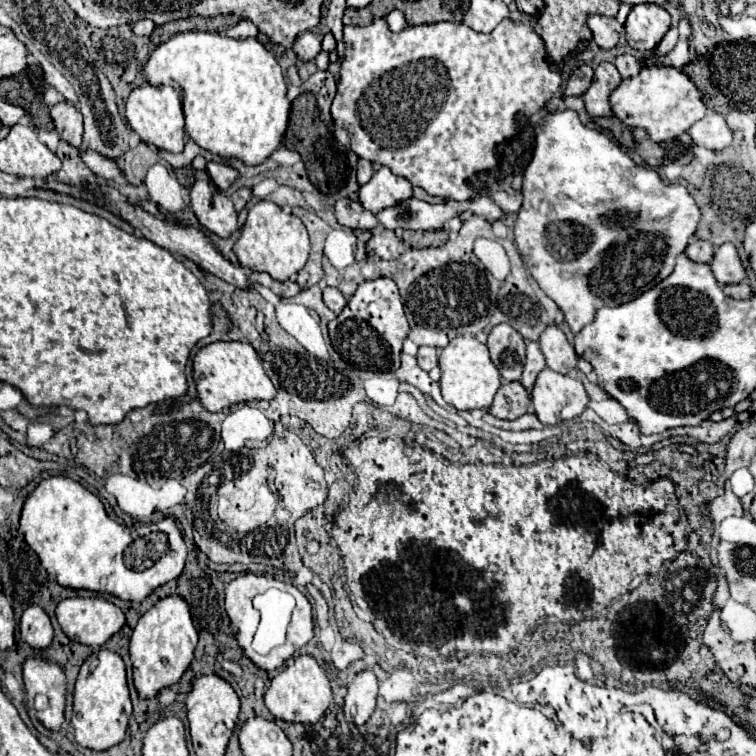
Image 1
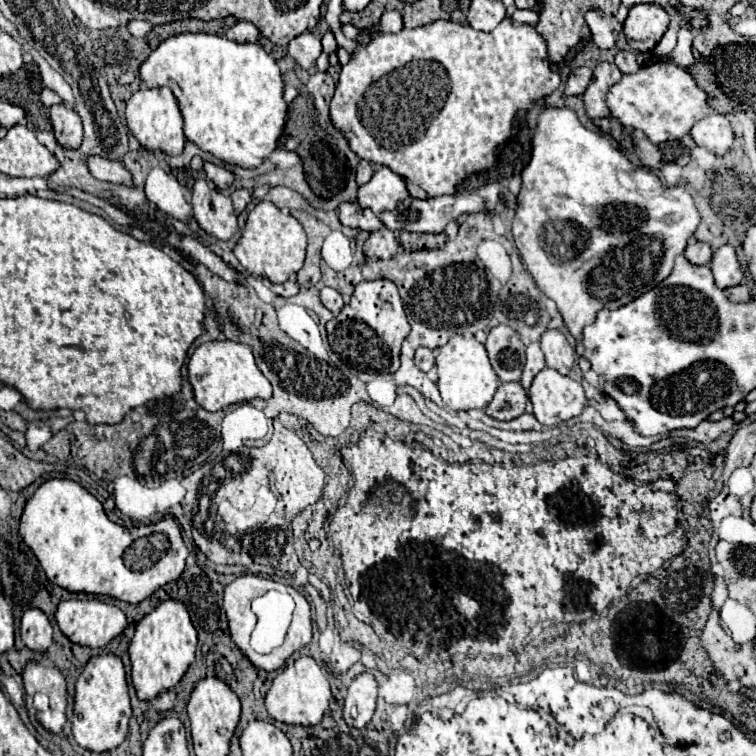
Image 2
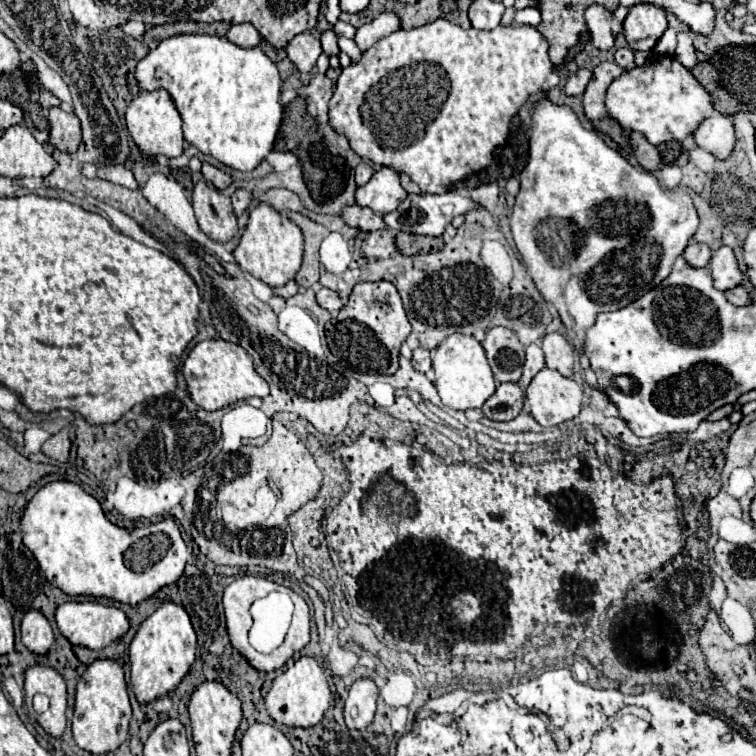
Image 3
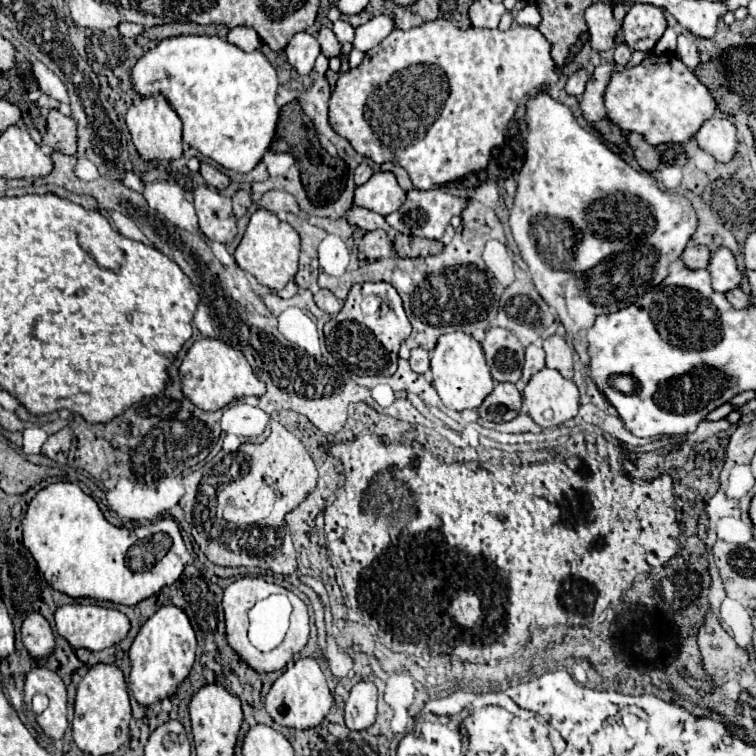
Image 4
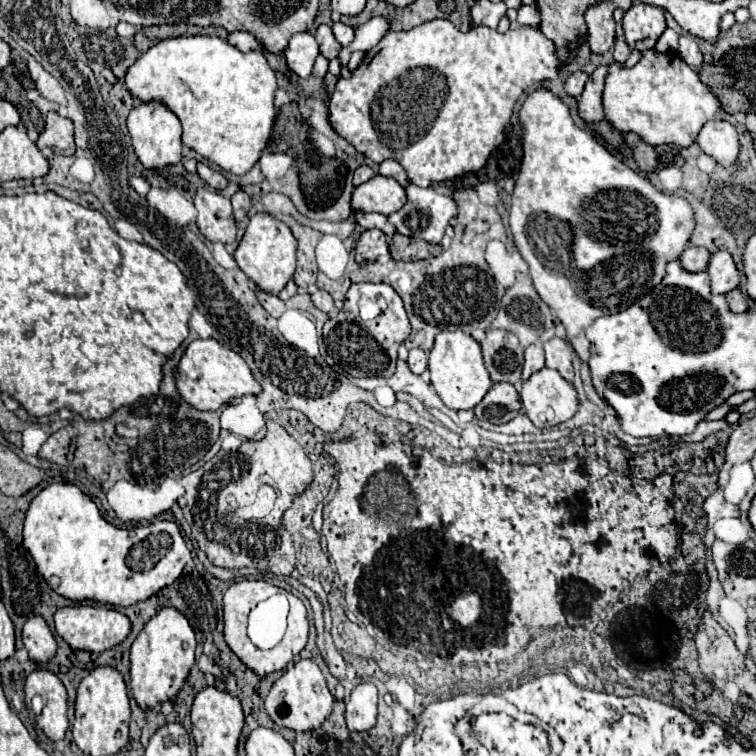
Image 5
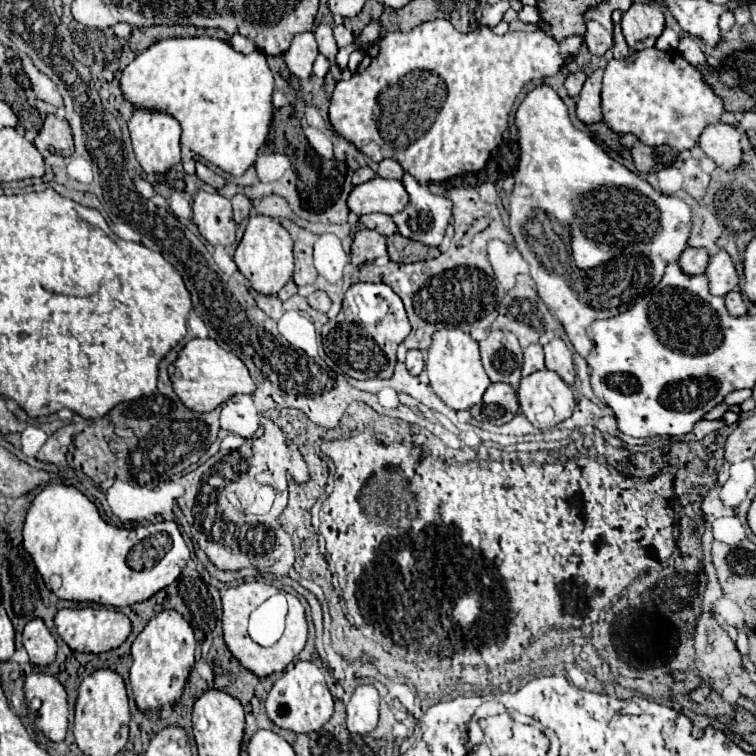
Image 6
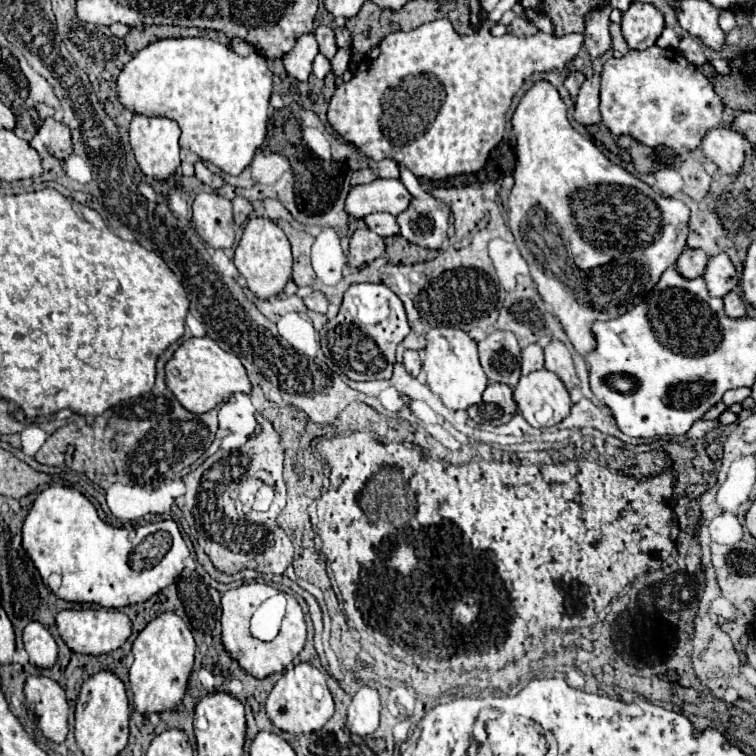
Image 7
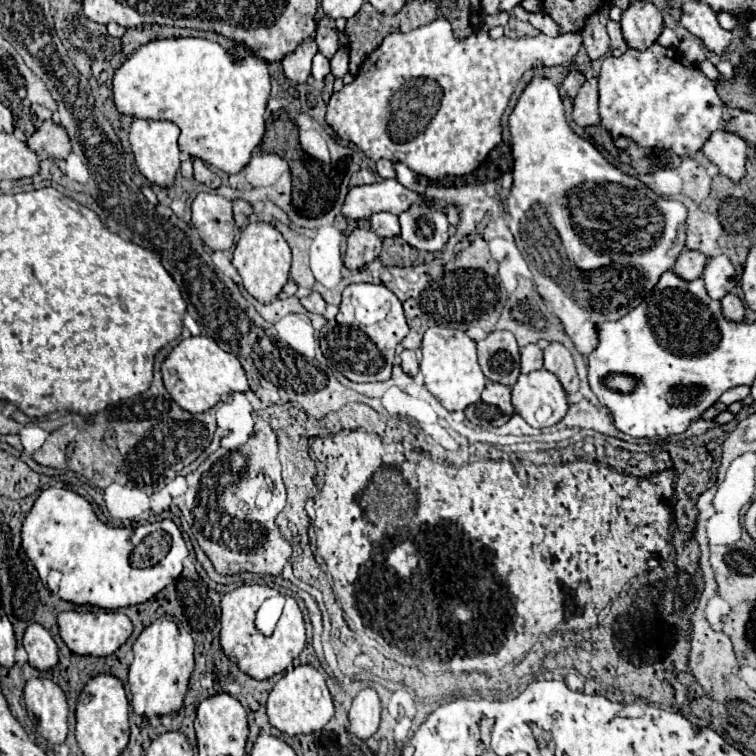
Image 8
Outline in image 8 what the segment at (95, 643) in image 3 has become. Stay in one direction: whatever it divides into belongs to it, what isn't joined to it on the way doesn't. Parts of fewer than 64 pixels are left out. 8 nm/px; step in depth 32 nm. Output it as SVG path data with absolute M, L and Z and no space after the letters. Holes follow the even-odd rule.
M90 610L90 612L62 612L58 616L58 628L64 644L80 656L110 656L114 654L132 634L132 622L122 612L112 610Z

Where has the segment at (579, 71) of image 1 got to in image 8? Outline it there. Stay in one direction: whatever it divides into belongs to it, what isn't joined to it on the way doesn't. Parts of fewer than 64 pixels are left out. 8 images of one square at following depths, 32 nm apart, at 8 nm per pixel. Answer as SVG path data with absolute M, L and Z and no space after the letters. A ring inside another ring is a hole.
M570 70L568 72L568 76L564 78L564 82L562 82L562 88L566 90L566 94L570 96L570 98L574 98L576 94L578 94L578 90L580 90L580 86L584 84L584 74L582 72L578 72L578 70Z

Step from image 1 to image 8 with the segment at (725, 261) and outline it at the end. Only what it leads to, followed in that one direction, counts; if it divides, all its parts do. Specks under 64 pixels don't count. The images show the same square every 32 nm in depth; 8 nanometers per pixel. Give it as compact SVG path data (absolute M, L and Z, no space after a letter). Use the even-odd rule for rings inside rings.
M724 254L708 260L702 278L704 278L704 284L706 284L708 296L712 296L714 300L722 300L736 286L734 266L728 260L728 256L724 256Z

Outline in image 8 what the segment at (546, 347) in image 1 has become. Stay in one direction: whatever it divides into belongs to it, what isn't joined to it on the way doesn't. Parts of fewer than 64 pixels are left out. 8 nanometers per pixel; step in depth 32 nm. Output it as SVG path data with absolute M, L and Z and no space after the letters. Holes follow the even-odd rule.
M554 342L544 350L544 368L552 374L556 374L556 378L560 380L560 384L564 386L566 394L574 394L578 392L578 372L572 360L570 350L566 350L562 344Z

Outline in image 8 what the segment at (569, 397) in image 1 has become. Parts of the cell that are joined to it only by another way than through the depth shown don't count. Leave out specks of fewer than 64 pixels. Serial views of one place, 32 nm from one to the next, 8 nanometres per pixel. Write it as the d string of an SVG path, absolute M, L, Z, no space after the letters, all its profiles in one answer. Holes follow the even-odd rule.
M548 370L520 374L512 386L514 410L532 426L548 428L568 412L568 394L560 380Z

